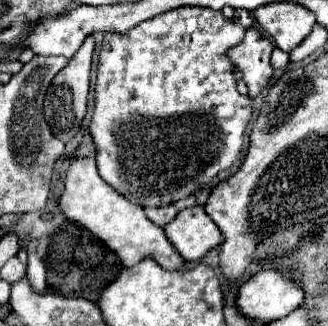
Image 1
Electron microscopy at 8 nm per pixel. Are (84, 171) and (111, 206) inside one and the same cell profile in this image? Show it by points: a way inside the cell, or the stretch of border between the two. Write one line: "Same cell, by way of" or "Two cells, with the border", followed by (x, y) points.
Same cell, by way of (97, 188)

